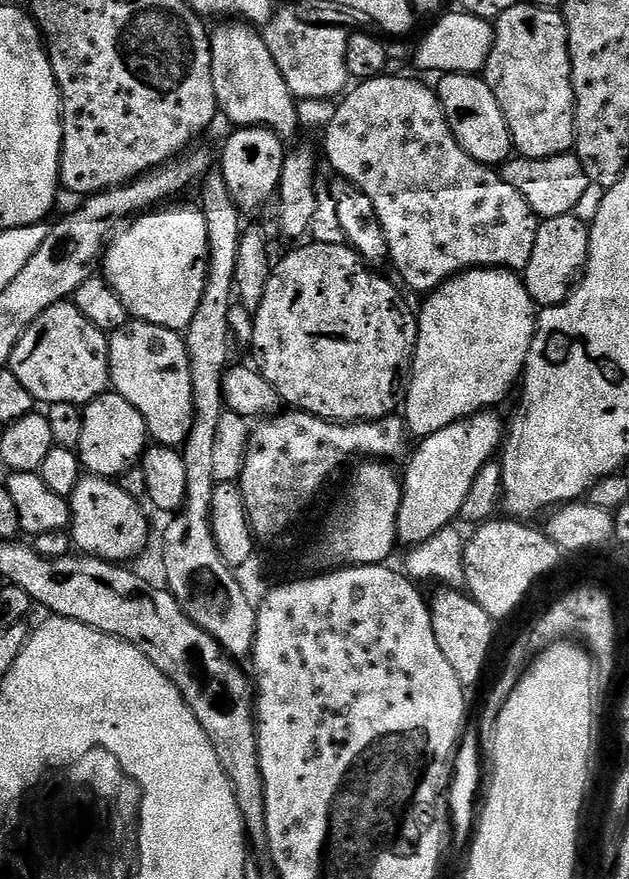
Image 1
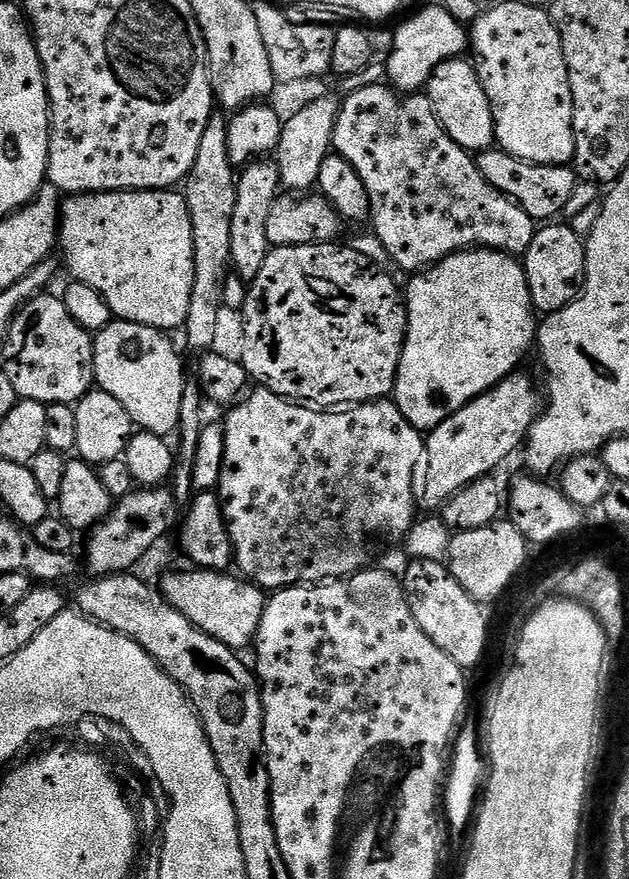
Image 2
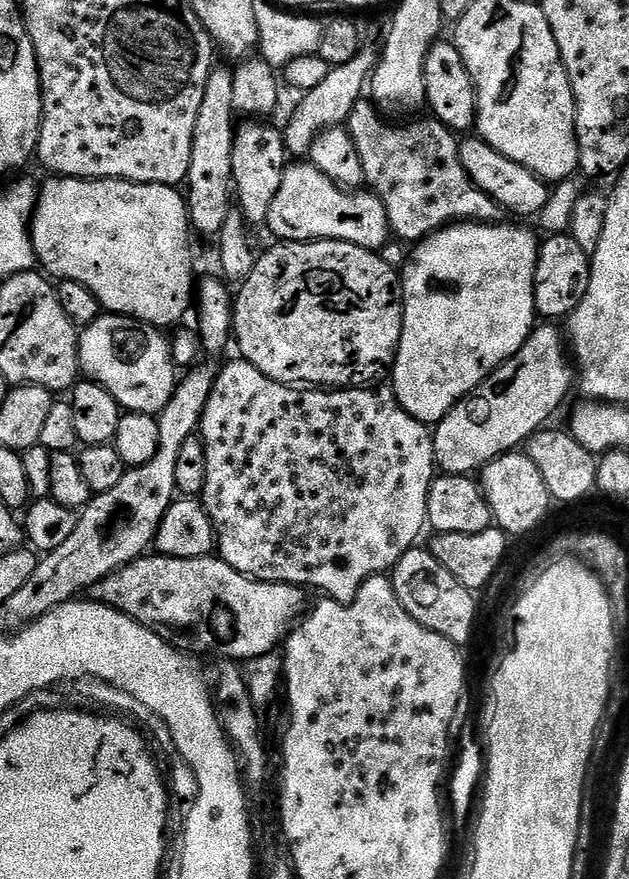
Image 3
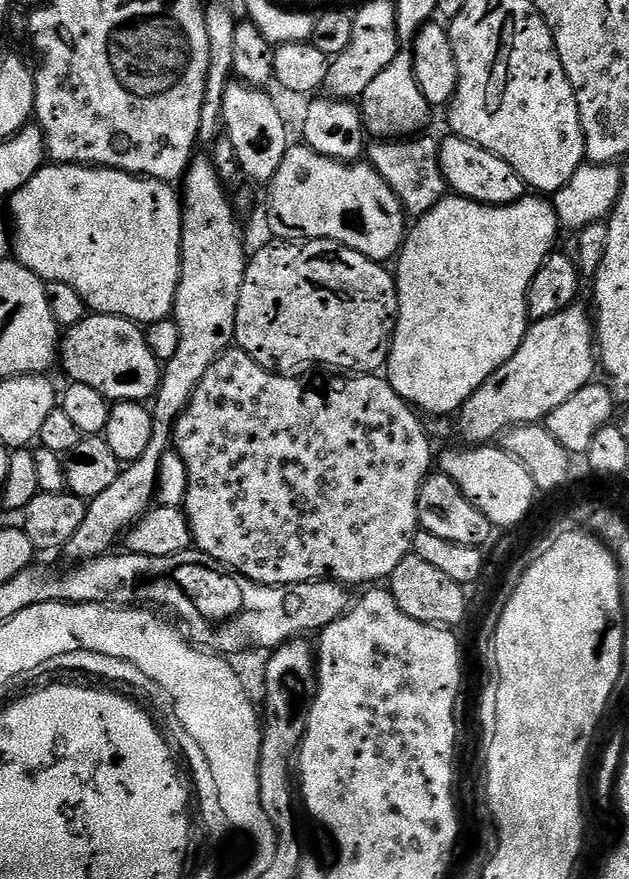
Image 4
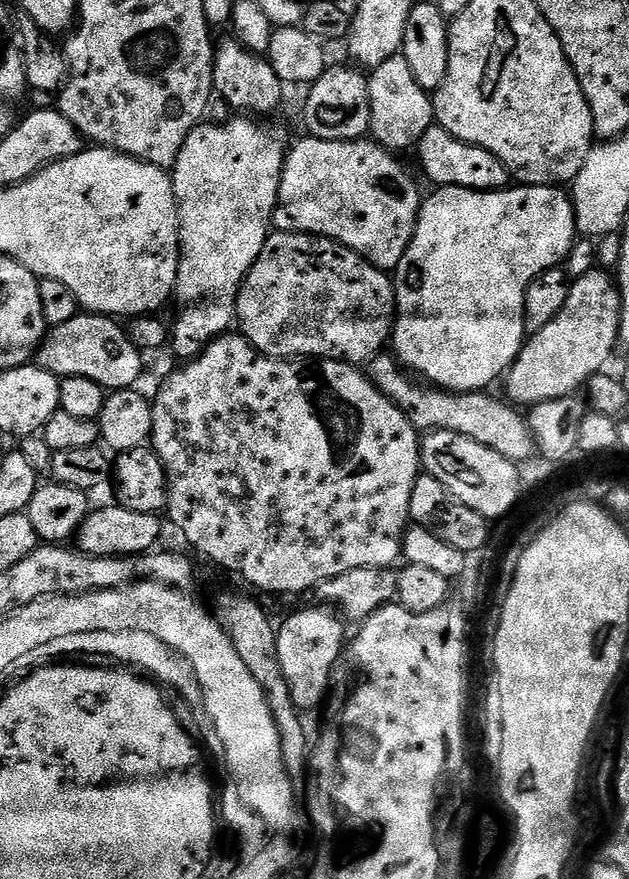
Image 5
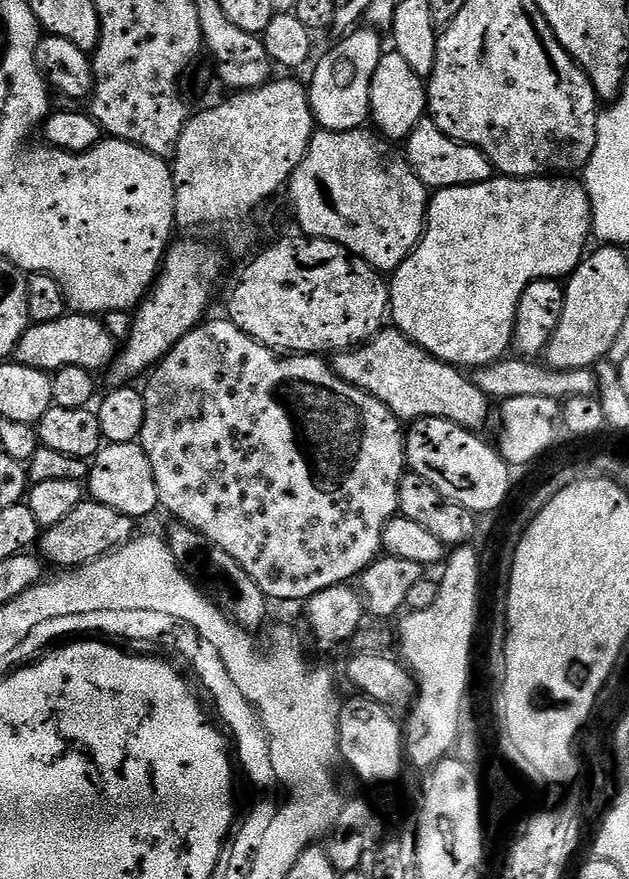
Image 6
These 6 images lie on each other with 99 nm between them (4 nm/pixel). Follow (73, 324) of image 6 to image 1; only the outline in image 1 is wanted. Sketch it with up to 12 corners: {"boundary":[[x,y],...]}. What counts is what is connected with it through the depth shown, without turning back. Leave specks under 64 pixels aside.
{"boundary":[[132,320],[108,336],[111,387],[157,445],[192,425],[183,335]]}

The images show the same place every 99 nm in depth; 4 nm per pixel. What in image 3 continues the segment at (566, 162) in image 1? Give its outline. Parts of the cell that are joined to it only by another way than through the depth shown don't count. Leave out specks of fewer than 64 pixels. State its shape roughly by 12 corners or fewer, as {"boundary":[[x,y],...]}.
{"boundary":[[479,135],[459,141],[474,186],[505,213],[539,217],[549,181]]}

